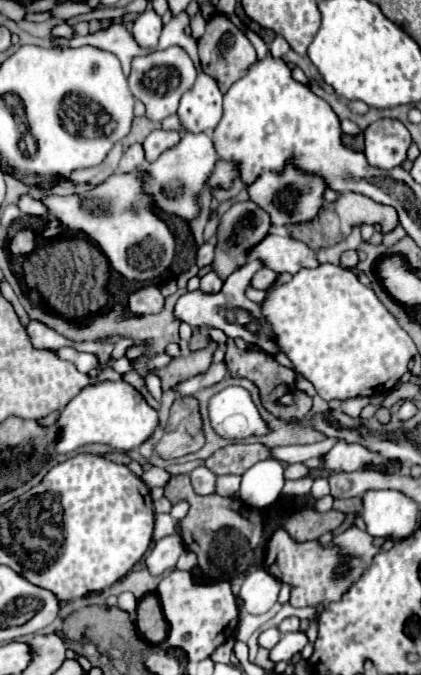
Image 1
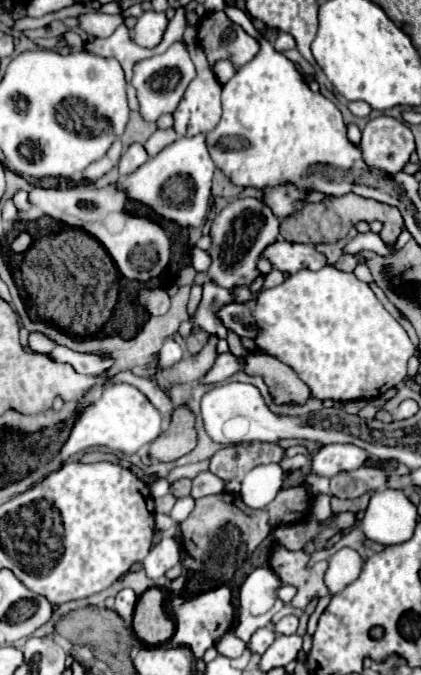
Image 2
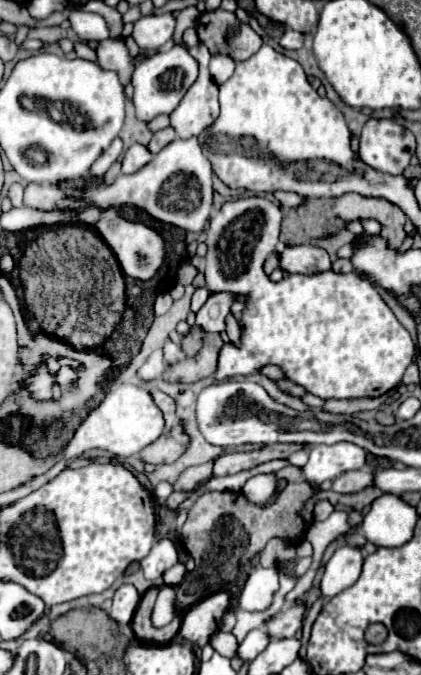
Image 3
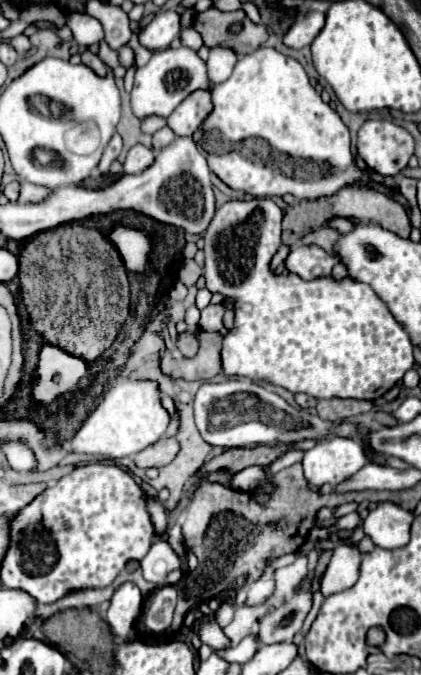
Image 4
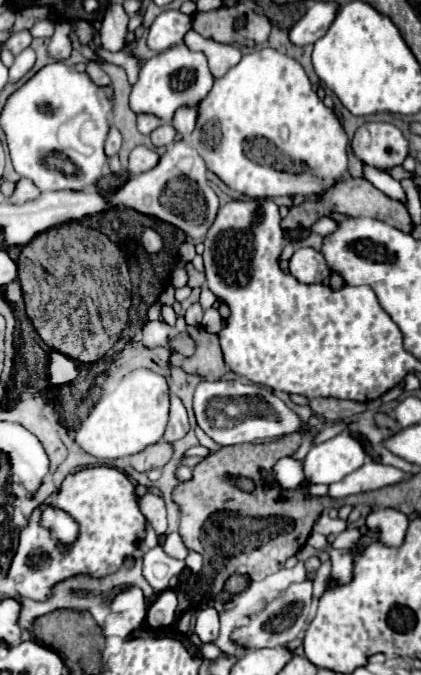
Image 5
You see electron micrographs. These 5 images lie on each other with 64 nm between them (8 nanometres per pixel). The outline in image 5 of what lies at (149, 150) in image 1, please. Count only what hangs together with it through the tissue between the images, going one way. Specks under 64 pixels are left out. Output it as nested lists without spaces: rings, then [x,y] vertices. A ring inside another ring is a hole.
[[[164,124],[164,126],[158,126],[152,134],[150,134],[150,140],[152,144],[158,148],[158,146],[168,146],[174,142],[174,136],[176,136],[176,130],[170,126],[170,124]]]

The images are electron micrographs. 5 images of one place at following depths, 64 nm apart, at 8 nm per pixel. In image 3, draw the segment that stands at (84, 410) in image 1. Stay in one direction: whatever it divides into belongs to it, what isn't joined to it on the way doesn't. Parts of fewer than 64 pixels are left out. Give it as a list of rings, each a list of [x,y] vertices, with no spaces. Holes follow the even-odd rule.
[[[116,384],[112,386],[100,406],[96,406],[88,418],[80,424],[74,438],[64,448],[64,460],[76,458],[88,450],[106,450],[114,456],[132,456],[142,448],[152,444],[164,432],[164,416],[160,408],[154,404],[150,392],[136,384]]]

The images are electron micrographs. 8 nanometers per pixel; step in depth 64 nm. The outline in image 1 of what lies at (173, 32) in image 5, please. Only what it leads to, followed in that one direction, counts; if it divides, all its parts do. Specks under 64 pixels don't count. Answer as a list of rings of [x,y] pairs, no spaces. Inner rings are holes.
[[[148,8],[134,20],[132,36],[142,48],[156,48],[160,32],[162,32],[162,18],[152,8]]]

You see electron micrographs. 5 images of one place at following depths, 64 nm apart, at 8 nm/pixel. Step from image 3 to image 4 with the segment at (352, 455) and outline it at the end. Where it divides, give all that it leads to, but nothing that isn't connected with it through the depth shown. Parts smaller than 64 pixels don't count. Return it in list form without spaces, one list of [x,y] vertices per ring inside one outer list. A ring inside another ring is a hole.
[[[332,436],[330,440],[318,442],[302,460],[304,476],[310,486],[336,486],[340,480],[352,476],[352,472],[358,472],[364,464],[366,454],[362,444],[354,438],[342,436]]]

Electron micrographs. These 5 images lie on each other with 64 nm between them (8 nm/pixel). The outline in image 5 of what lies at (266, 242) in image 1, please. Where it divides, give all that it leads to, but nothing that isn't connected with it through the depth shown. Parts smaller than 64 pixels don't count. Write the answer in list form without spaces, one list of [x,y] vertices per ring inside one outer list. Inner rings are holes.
[[[300,248],[290,258],[290,274],[302,284],[322,284],[330,268],[324,264],[324,256],[312,248]]]

